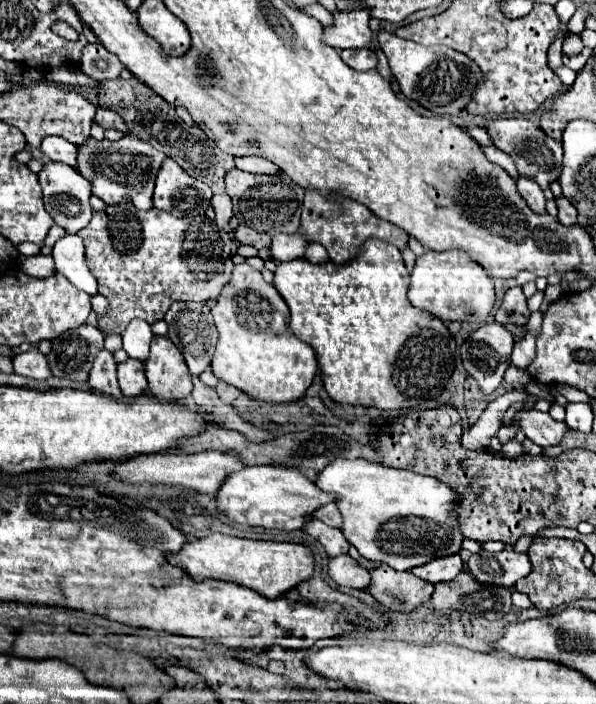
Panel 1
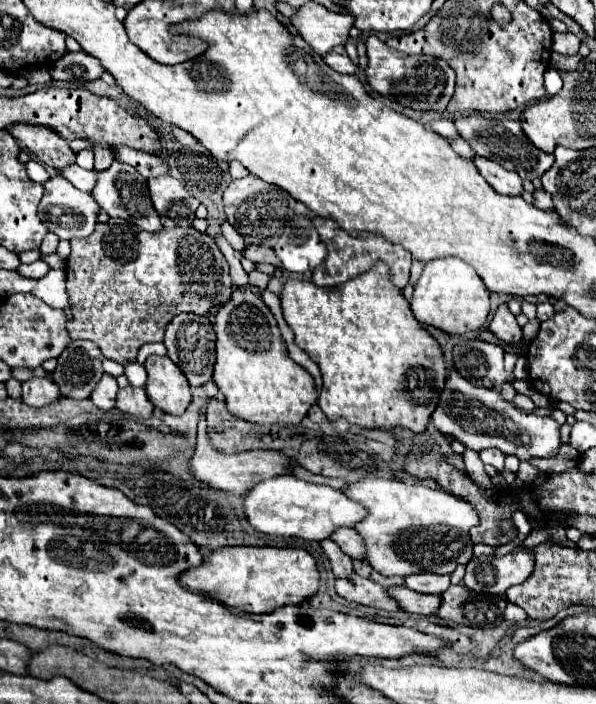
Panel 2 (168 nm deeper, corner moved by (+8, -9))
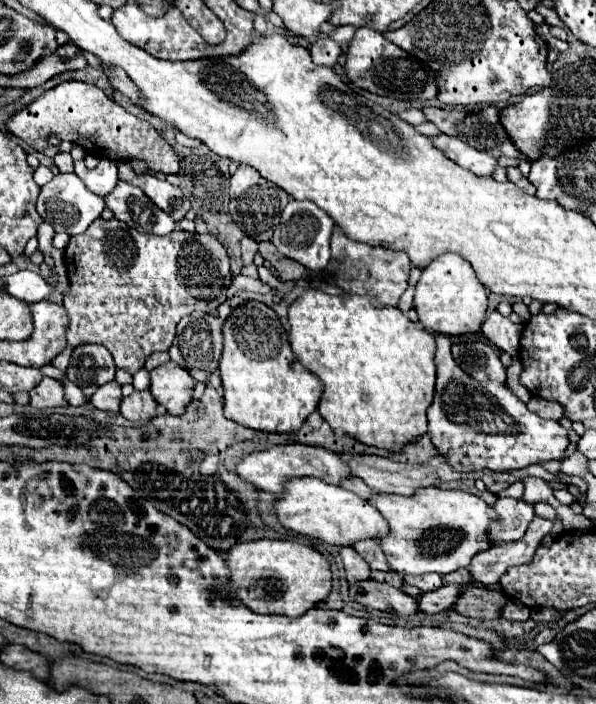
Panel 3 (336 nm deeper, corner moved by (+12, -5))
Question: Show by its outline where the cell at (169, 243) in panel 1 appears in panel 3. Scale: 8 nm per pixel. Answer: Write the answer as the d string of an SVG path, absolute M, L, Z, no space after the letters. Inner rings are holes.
M98 218L78 236L70 238L64 252L64 264L70 278L70 292L64 296L64 308L70 316L68 344L102 344L114 356L118 368L136 374L154 352L164 352L172 346L176 324L192 312L212 312L226 302L226 290L232 282L226 248L208 234L192 234L174 230L168 236L140 234L124 222Z

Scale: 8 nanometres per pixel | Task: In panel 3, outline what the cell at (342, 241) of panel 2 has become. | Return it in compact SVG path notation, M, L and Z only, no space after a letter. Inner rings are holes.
M336 226L332 234L332 258L322 272L322 278L330 284L340 286L344 292L352 290L352 266L354 266L354 294L372 294L376 306L396 306L404 290L408 288L410 260L404 252L394 252L390 248L374 248L364 242L354 242L344 236Z

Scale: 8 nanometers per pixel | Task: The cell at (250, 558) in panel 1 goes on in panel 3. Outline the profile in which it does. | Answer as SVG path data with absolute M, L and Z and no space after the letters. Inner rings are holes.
M254 540L236 544L226 554L232 572L232 596L240 598L258 614L284 614L288 618L302 616L318 602L326 600L332 590L330 562L316 550L294 540Z

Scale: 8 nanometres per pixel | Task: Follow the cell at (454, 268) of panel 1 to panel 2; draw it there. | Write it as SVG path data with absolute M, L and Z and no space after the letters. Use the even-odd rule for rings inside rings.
M446 256L440 260L430 260L424 264L422 276L414 286L414 294L410 298L410 306L414 318L420 324L428 324L440 328L448 334L466 334L478 330L490 312L490 292L486 290L482 278L476 274L472 266L462 262L460 258Z

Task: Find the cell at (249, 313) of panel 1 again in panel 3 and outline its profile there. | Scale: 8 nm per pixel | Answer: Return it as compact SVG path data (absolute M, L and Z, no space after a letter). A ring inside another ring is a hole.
M262 302L238 306L224 324L224 350L220 358L224 384L224 416L258 432L298 432L318 408L322 382L296 360L278 314Z

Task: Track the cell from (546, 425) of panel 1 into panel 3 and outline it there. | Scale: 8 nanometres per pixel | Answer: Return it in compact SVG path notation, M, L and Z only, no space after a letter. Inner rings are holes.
M436 334L436 368L436 396L428 408L428 432L438 454L448 456L448 464L456 472L520 470L564 456L570 444L568 430L554 420L532 414L504 384L470 378L454 362L446 334Z

